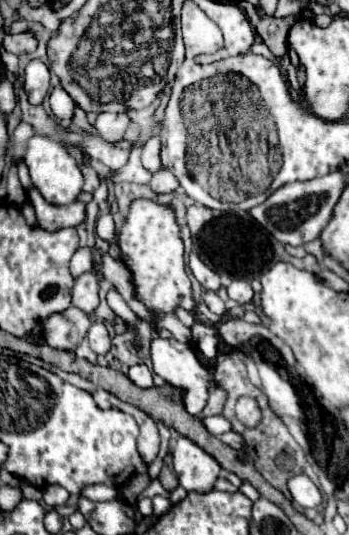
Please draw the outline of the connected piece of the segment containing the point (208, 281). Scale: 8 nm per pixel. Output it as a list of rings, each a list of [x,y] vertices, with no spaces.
[[[194,252],[190,254],[190,258],[188,258],[188,266],[190,266],[190,270],[192,270],[192,274],[196,276],[196,280],[202,284],[202,288],[204,290],[220,290],[220,286],[222,286],[222,282],[220,282],[220,276],[216,274],[216,272],[212,272]]]

